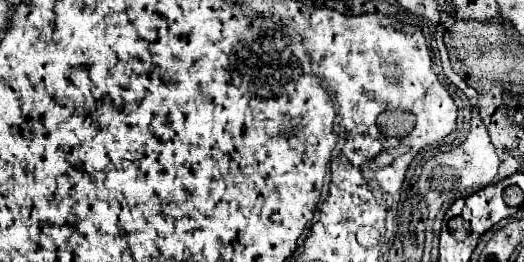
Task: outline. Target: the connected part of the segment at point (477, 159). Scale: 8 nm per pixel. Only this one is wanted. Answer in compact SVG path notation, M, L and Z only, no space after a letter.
M470 126L470 134L462 144L448 152L436 154L432 160L428 160L422 168L422 174L418 178L418 192L424 196L428 204L428 220L426 221L426 239L433 241L433 224L436 214L442 210L444 204L456 200L456 198L466 198L472 192L478 192L480 188L495 183L496 173L498 173L500 160L496 156L496 150L488 138L488 130L484 126Z

